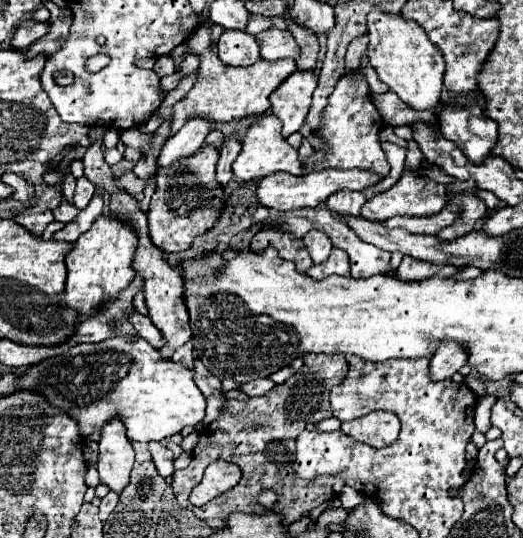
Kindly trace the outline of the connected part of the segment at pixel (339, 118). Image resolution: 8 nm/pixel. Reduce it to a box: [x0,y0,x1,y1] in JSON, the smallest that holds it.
[305,55,391,177]

